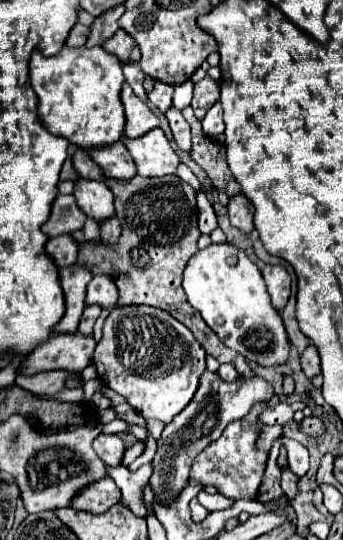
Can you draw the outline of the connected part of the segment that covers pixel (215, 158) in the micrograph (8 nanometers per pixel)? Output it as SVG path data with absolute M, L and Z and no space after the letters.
M185 107L181 113L187 119L187 123L191 125L191 135L193 135L191 157L193 157L193 161L209 175L209 179L213 181L213 185L217 189L225 191L229 197L237 195L241 191L241 187L229 171L227 157L225 157L225 145L221 141L213 143L209 137L205 137L205 133L201 129L201 121L193 115L191 107Z

